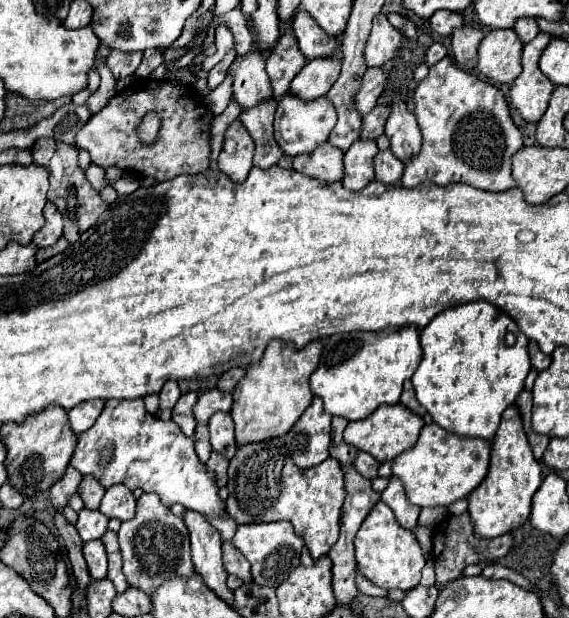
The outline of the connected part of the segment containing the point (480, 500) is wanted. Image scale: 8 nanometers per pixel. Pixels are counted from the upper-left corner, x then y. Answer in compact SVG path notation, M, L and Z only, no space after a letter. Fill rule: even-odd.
M512 404L502 414L500 428L496 430L496 436L492 440L492 458L490 458L488 474L482 480L482 484L476 490L472 490L472 494L468 494L466 498L476 534L482 538L494 538L494 536L512 532L522 522L526 522L530 516L532 496L538 490L540 482L542 482L540 464L532 456L532 448L528 444L528 438L522 426L520 410L516 404Z

